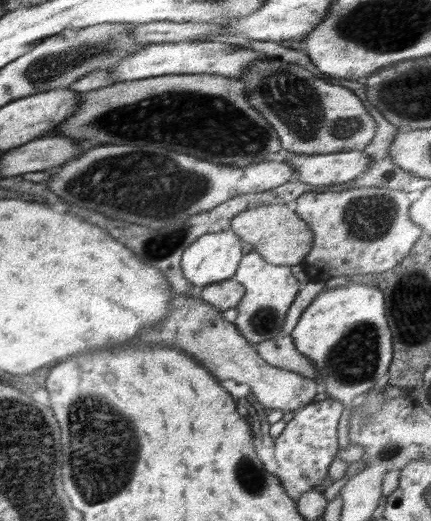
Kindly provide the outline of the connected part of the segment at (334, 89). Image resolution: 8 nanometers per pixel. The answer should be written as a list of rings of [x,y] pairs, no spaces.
[[[278,58],[260,59],[256,63],[250,63],[246,67],[246,73],[237,78],[244,84],[244,94],[254,110],[260,112],[260,116],[276,130],[280,138],[280,144],[284,151],[292,151],[302,154],[335,153],[348,150],[364,150],[364,147],[372,141],[376,133],[376,122],[368,114],[368,109],[362,100],[348,88],[342,88],[338,84],[328,84],[324,80],[318,80],[308,70],[286,62]]]

